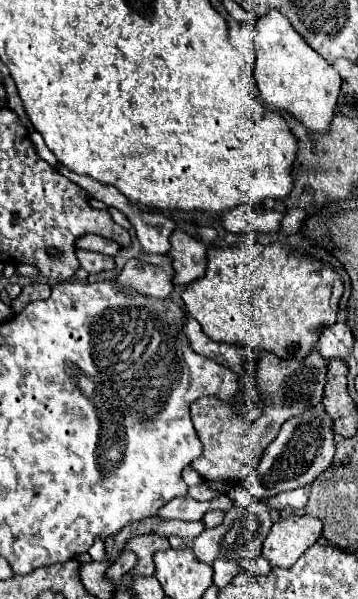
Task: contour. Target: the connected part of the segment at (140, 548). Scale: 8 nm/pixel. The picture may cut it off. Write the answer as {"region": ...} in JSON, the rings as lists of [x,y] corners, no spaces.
{"region":[[[138,535],[126,543],[126,549],[132,549],[138,555],[138,565],[130,571],[132,575],[154,575],[154,561],[152,555],[156,551],[168,549],[170,543],[166,537],[160,535]]]}

